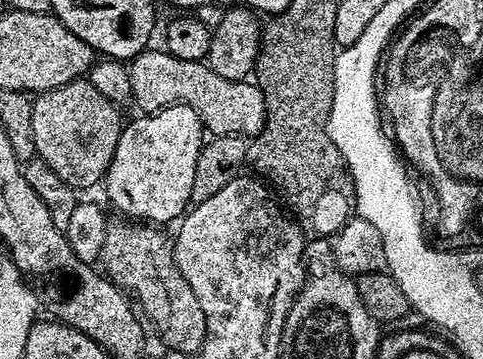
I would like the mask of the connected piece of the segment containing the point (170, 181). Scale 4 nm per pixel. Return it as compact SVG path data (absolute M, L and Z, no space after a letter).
M187 105L164 107L162 111L142 114L134 123L126 122L115 145L113 160L105 172L103 188L109 194L113 207L122 211L122 216L133 221L144 221L150 225L166 225L174 219L180 220L191 203L191 181L195 181L195 161L203 146L201 118Z

